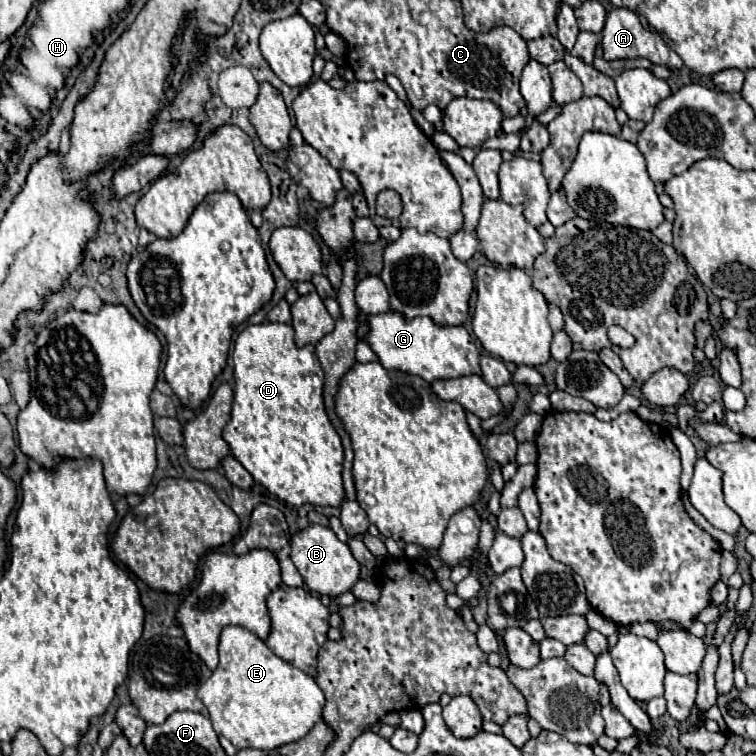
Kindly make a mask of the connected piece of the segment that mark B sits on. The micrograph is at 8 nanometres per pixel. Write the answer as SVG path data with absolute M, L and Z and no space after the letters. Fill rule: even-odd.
M309 525L307 529L301 529L299 533L293 535L291 561L301 573L305 585L319 595L329 595L329 597L341 595L349 591L359 579L359 563L351 555L351 549L347 547L347 543L341 543L329 527L323 525Z

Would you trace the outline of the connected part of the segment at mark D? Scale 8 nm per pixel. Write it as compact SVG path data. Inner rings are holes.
M261 323L261 325L249 325L247 329L243 329L234 342L233 348L233 368L234 368L234 396L233 396L233 413L231 413L231 421L227 423L225 431L223 431L223 439L229 445L231 455L253 475L255 483L263 485L269 493L277 495L281 501L293 505L293 507L301 507L301 505L313 505L313 507L339 507L345 499L345 489L343 489L343 481L341 481L341 469L343 469L343 445L341 439L335 431L335 427L331 425L327 413L325 413L325 405L323 405L323 369L319 367L319 359L315 355L315 347L313 345L305 345L305 347L295 347L293 343L293 327L285 325L285 323Z

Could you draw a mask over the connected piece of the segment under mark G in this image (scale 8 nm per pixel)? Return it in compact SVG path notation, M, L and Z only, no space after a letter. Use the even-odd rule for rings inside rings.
M399 311L365 315L365 319L369 327L365 331L363 343L367 343L373 349L373 353L379 357L379 363L387 369L399 369L405 373L419 375L429 383L435 379L451 379L471 373L481 375L479 351L465 327L461 325L443 327L427 317L407 319L405 315L399 315Z

